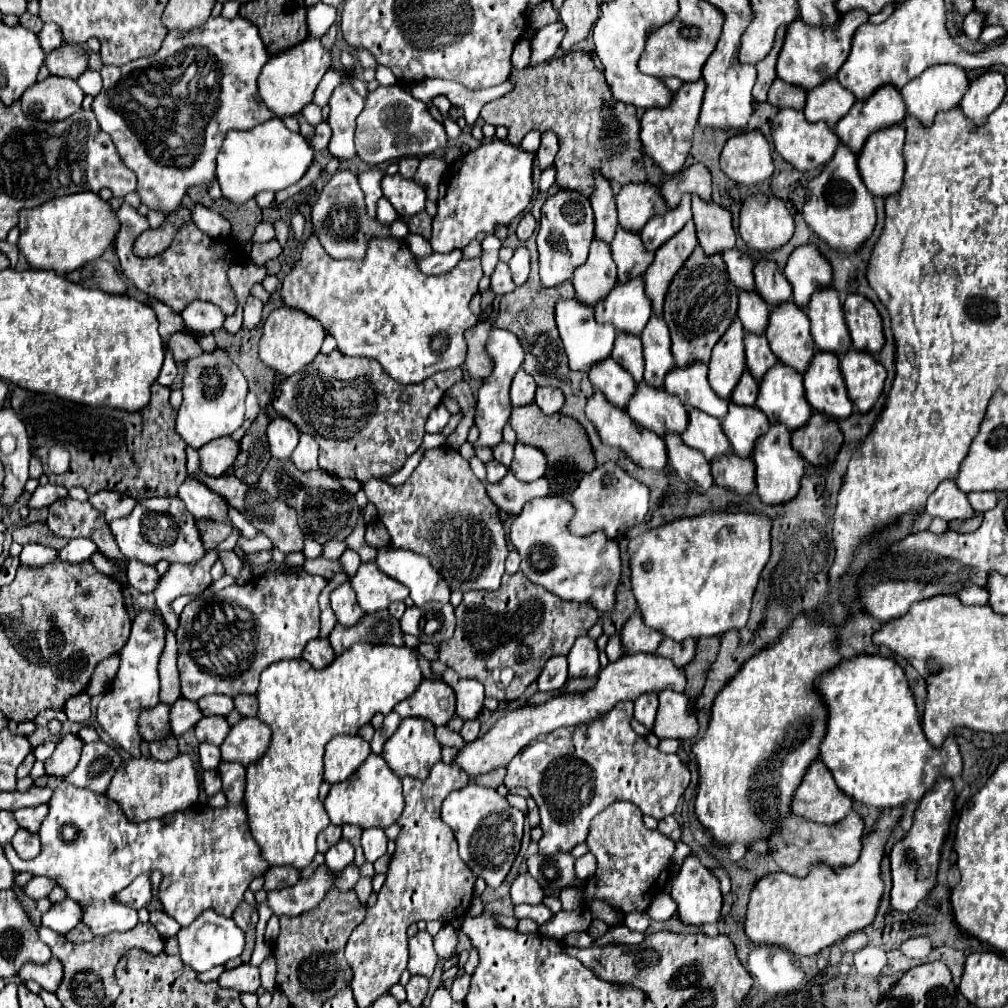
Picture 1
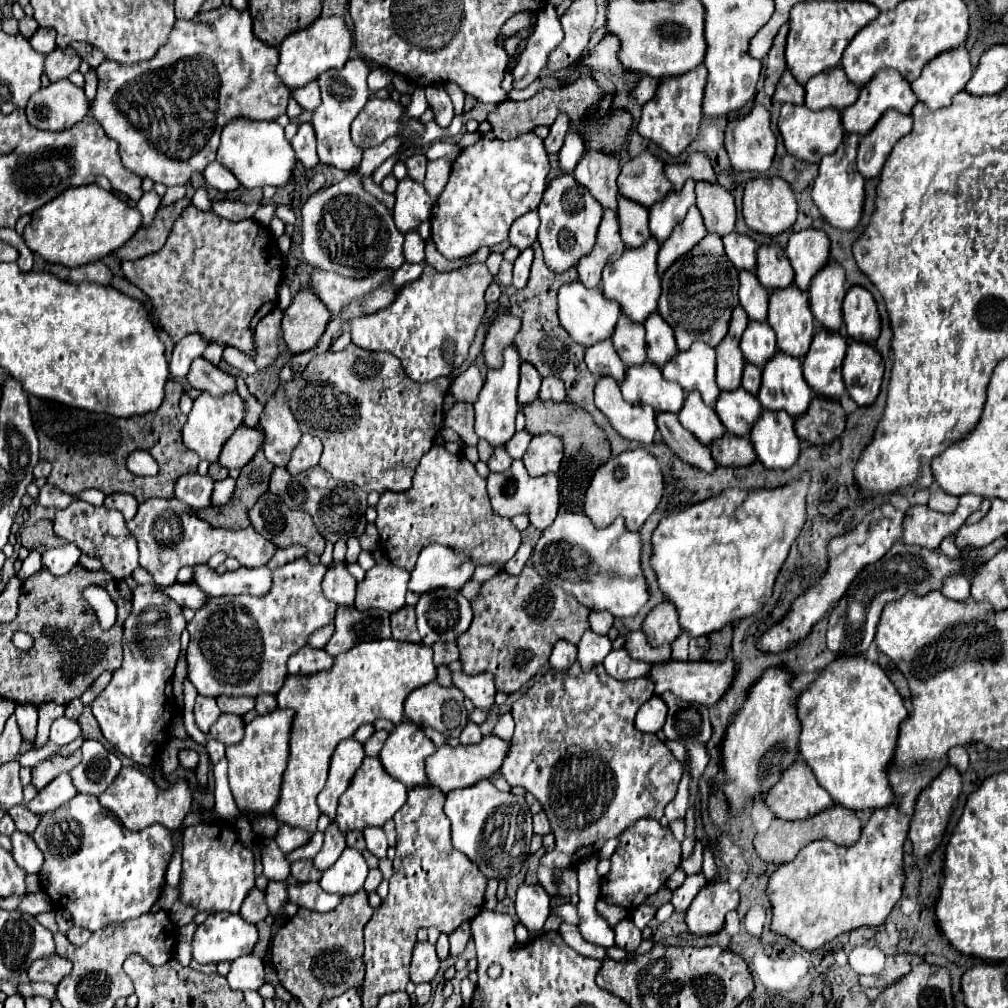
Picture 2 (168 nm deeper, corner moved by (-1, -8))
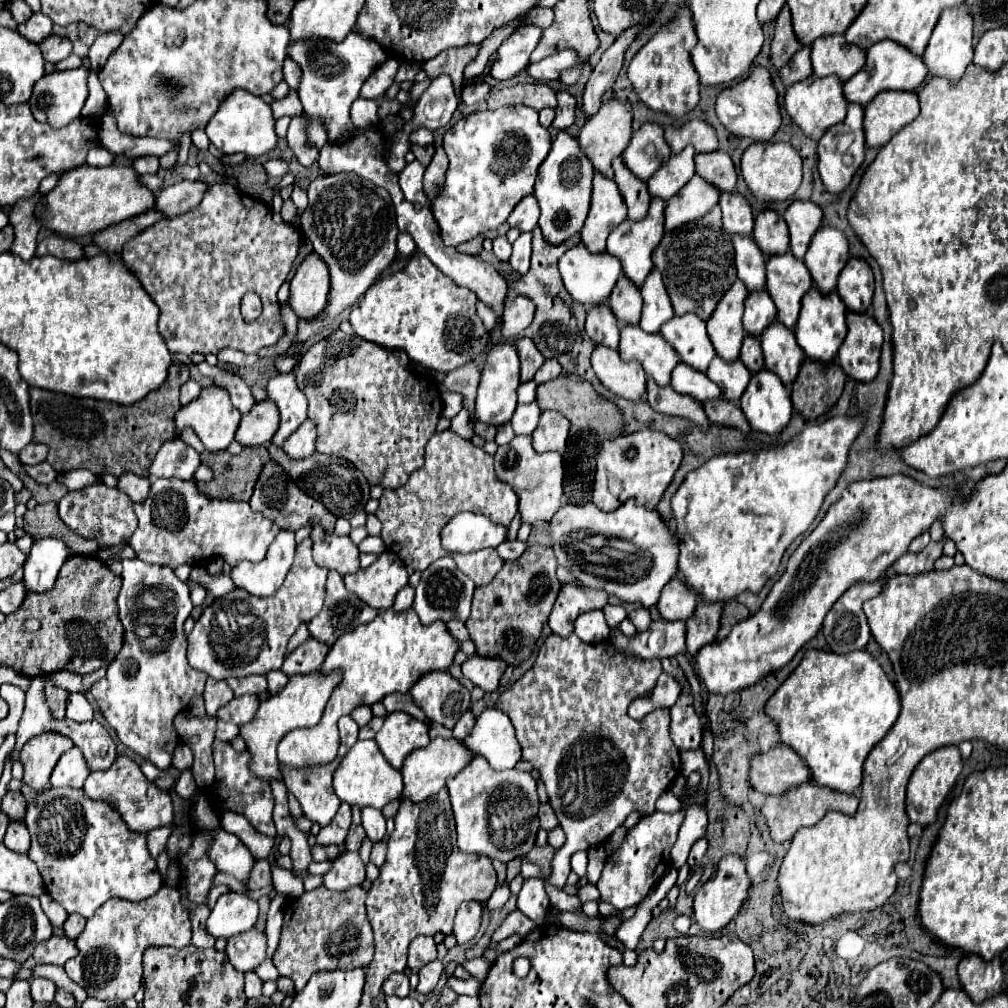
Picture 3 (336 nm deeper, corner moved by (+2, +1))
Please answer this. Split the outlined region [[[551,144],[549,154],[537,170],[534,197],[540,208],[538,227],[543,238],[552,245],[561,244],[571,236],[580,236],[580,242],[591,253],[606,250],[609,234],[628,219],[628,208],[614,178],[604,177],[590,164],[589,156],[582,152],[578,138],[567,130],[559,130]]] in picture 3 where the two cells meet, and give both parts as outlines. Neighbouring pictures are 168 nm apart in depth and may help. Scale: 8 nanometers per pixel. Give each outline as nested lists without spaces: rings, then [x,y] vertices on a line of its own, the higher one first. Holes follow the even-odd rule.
[[[559,130],[551,144],[549,154],[537,170],[534,197],[540,208],[538,227],[543,238],[552,245],[561,244],[571,236],[579,235],[590,211],[593,164],[589,156],[582,152],[578,138],[569,135],[567,130]]]
[[[594,168],[590,211],[580,232],[580,242],[591,253],[606,250],[609,234],[628,219],[628,208],[614,178],[604,177]]]

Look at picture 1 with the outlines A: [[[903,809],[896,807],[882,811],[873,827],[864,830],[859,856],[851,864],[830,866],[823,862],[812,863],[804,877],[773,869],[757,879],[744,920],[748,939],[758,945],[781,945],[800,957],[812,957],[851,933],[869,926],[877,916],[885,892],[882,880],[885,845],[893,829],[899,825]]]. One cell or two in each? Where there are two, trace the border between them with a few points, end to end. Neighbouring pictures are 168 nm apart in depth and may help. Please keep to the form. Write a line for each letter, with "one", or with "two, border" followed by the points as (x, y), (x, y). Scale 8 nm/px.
A: one

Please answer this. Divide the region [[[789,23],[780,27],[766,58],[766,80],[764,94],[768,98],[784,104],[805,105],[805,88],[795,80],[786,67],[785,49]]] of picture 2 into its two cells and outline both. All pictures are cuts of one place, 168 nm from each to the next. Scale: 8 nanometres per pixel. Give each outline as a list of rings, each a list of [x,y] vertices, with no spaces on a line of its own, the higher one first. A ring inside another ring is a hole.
[[[785,23],[780,27],[778,35],[774,37],[774,41],[766,58],[766,80],[764,80],[764,94],[771,98],[774,95],[780,77],[787,70],[785,60],[785,49],[787,43],[787,34],[789,31],[789,23]]]
[[[786,70],[780,77],[771,99],[779,102],[781,105],[787,103],[798,106],[805,105],[805,88],[795,80],[792,73],[789,73],[789,70]]]

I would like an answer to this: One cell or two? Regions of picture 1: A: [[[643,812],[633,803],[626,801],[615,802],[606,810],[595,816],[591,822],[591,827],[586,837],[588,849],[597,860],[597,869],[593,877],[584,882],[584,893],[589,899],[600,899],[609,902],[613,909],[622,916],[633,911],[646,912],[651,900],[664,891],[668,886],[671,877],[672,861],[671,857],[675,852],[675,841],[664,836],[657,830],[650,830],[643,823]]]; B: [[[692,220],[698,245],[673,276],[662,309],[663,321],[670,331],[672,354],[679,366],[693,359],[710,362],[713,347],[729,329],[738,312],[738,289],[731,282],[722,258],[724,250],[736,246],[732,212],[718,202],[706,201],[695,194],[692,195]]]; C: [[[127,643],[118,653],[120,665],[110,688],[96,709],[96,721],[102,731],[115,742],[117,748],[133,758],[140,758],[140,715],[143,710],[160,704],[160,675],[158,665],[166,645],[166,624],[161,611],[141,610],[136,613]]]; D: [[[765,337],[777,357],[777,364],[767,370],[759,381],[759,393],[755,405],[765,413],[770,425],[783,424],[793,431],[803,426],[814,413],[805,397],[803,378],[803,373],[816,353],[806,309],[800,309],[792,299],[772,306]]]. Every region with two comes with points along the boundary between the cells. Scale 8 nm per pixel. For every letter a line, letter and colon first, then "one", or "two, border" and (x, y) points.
A: one
B: two, border (697, 245), (708, 254), (721, 254)
C: one
D: two, border (777, 361), (793, 366), (802, 373)

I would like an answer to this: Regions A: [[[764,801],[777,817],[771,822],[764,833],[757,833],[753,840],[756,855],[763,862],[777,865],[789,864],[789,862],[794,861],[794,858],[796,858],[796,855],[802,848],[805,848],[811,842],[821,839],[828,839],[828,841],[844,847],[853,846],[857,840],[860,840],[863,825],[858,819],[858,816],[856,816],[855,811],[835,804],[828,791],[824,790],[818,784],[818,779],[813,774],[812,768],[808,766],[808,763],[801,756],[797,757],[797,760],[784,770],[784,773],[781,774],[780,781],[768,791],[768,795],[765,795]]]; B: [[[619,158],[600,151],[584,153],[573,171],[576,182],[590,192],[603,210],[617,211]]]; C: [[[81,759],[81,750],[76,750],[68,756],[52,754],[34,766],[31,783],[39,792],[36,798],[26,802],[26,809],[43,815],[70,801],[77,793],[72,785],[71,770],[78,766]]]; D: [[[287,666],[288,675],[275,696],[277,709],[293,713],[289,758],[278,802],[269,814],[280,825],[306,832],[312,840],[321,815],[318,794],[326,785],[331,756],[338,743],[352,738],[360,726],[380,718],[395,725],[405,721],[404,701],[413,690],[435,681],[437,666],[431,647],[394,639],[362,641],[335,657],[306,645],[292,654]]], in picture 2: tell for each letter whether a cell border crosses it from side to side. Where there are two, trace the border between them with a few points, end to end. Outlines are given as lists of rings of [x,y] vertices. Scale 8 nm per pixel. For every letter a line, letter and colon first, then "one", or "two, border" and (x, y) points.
A: two, border (835, 804), (811, 817), (803, 819), (788, 820), (776, 817)
B: one
C: two, border (70, 773), (60, 773), (42, 789), (38, 790)
D: two, border (334, 657), (332, 665), (328, 669), (309, 674), (290, 673), (288, 675)

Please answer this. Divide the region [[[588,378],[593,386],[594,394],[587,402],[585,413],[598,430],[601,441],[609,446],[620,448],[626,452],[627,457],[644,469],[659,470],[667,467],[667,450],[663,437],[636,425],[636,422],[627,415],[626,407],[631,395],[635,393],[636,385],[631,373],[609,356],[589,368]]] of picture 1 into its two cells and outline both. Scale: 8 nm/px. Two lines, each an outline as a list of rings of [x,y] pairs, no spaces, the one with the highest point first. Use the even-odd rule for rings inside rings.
[[[609,356],[593,364],[588,371],[594,391],[601,391],[612,405],[626,409],[631,395],[635,393],[635,380],[628,370]]]
[[[594,391],[587,402],[585,413],[591,423],[595,425],[595,429],[598,430],[604,444],[620,448],[626,452],[627,457],[644,469],[659,470],[667,467],[667,450],[663,437],[655,434],[654,431],[636,425],[636,422],[627,415],[626,409],[612,405],[612,402],[609,402],[601,391]]]

